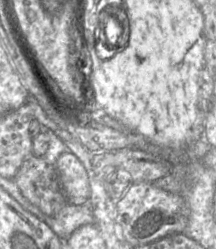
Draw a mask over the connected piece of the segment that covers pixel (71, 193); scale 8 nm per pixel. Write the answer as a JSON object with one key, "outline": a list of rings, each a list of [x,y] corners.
{"outline":[[[66,151],[59,156],[55,166],[68,203],[76,206],[88,204],[88,175],[80,160],[73,153]]]}

